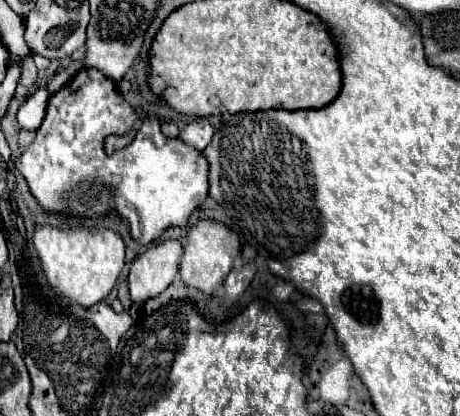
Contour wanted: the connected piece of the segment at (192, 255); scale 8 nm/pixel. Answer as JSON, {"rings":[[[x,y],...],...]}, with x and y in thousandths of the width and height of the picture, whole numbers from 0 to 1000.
{"rings":[[[428,526],[428,536],[415,546],[411,565],[407,565],[407,589],[393,618],[393,671],[420,690],[428,690],[433,700],[459,709],[472,685],[480,685],[489,675],[489,666],[498,661],[515,613],[520,613],[524,584],[511,555],[502,555],[489,536],[480,531],[463,531],[463,526]]]}

